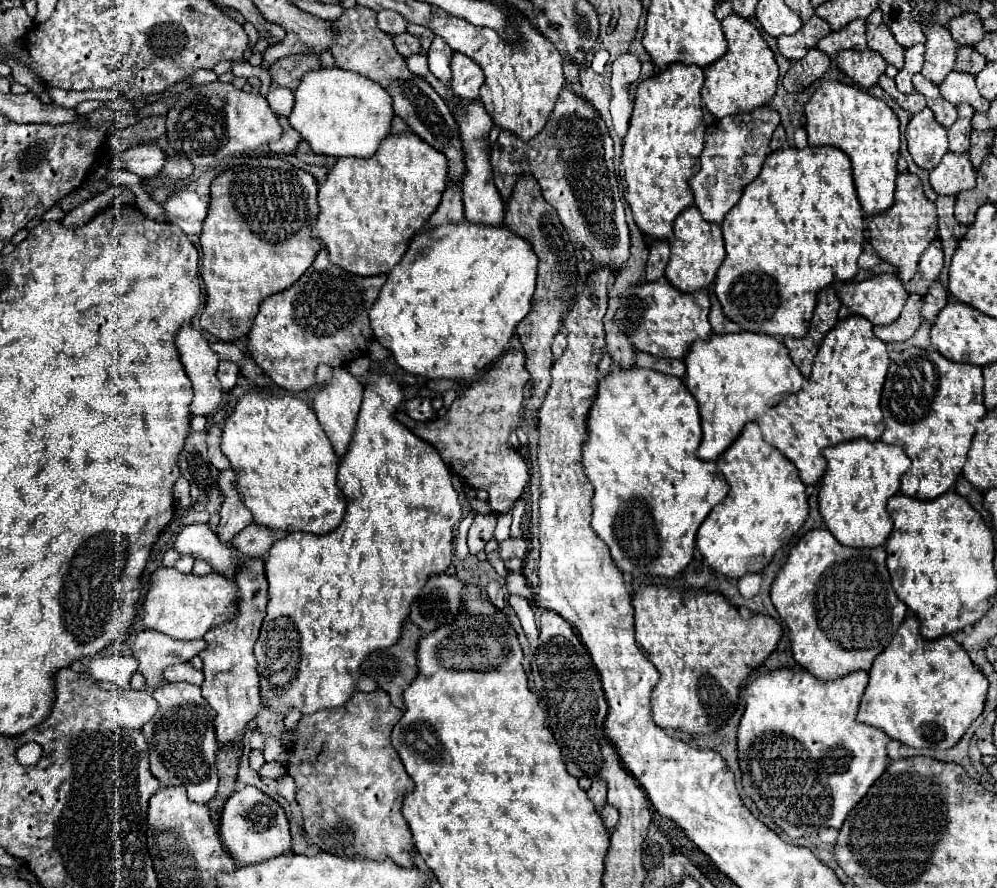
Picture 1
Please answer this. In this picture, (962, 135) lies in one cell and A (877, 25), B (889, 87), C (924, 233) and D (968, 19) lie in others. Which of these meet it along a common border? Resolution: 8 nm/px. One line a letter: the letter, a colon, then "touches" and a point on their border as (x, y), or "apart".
A: apart
B: apart
C: apart
D: apart

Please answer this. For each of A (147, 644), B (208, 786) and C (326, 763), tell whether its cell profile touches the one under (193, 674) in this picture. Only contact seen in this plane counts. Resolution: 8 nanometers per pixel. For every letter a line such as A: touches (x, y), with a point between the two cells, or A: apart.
A: touches (169, 666)
B: touches (182, 681)
C: apart

